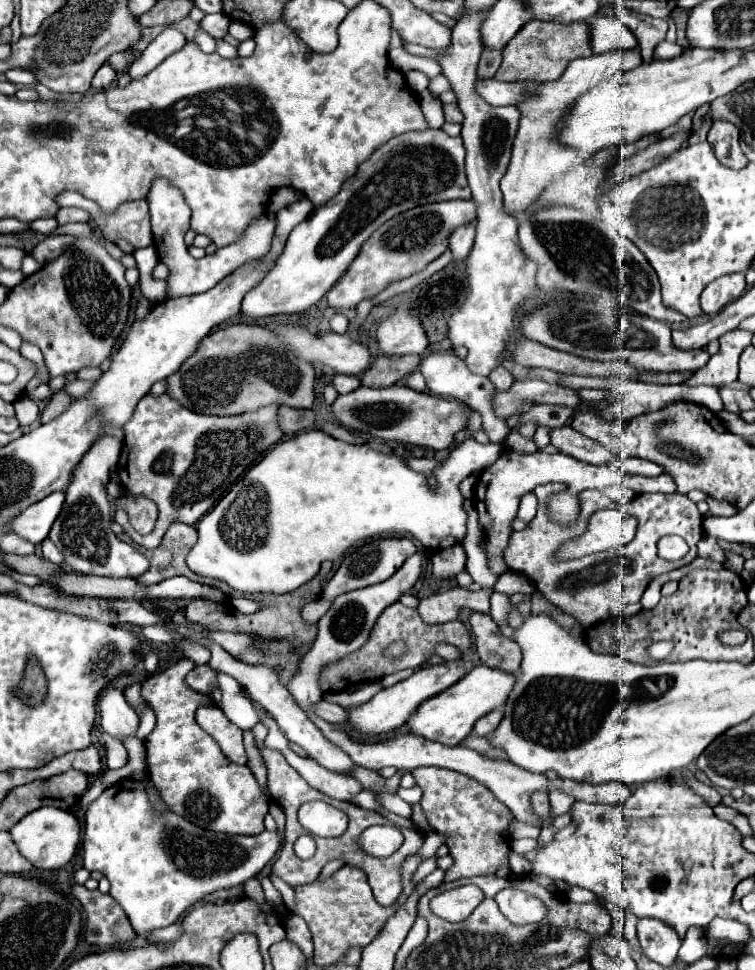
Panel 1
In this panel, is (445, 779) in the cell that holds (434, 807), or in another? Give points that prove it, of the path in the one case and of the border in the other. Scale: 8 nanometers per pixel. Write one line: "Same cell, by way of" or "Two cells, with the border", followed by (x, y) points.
Same cell, by way of (450, 786)

